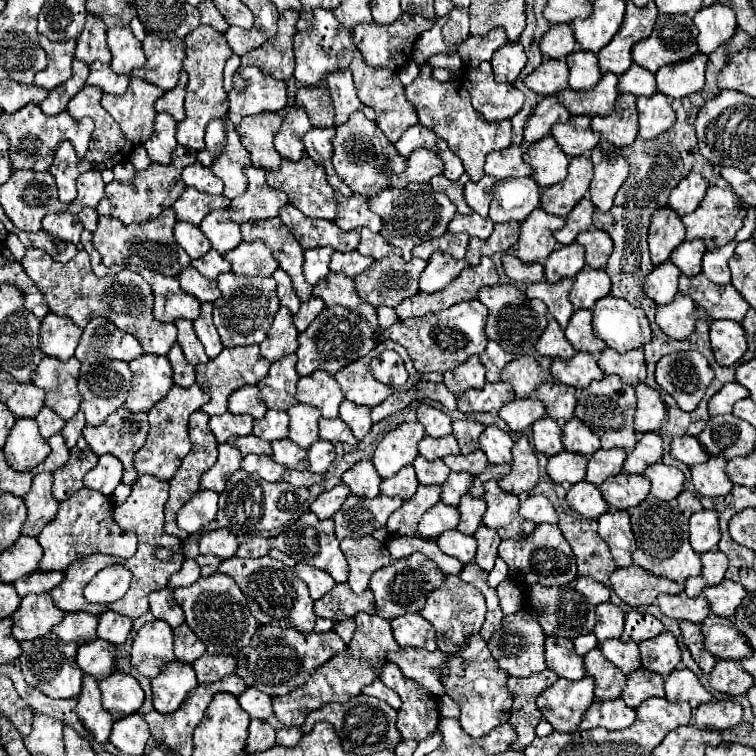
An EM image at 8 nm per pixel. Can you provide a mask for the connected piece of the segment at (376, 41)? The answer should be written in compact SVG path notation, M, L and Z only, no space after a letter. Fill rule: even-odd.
M402 14L394 24L388 24L388 26L380 26L376 22L372 22L372 24L360 24L356 28L352 28L352 38L354 38L354 44L362 52L364 62L368 66L372 66L372 68L388 68L388 70L396 72L396 70L400 70L410 60L414 40L424 30L428 30L430 26L432 26L432 22L426 22L420 16Z

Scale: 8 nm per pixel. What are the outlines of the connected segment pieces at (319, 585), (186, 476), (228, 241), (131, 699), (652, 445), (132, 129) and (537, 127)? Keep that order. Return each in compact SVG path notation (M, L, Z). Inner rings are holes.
M296 564L296 566L294 566L294 572L296 572L296 576L298 576L300 580L304 580L304 582L308 584L310 596L312 596L314 600L322 598L322 596L324 596L328 590L332 590L332 586L336 584L336 582L328 576L328 572L318 570L318 568L314 568L314 566Z
M196 410L192 416L190 416L190 424L188 424L188 436L192 440L192 450L188 452L188 456L182 460L180 468L176 470L174 478L170 480L170 496L168 496L168 502L166 502L166 508L164 508L164 514L166 514L166 524L164 524L164 530L172 536L178 536L178 538L188 538L188 534L184 534L184 530L180 530L176 526L176 514L180 512L180 508L200 490L198 482L202 478L202 474L206 470L210 470L210 466L216 462L216 456L218 456L218 442L212 434L212 430L208 428L208 414L204 414L202 410Z
M226 208L210 212L204 218L204 222L200 222L200 230L208 236L208 240L212 242L212 248L218 254L226 254L242 242L240 224L230 220L230 214Z
M118 670L108 678L100 680L100 690L102 690L102 706L116 720L138 712L138 708L144 702L144 690L136 682L136 678Z
M654 432L642 434L636 448L628 454L624 462L624 472L642 474L648 466L662 462L662 438Z
M138 78L130 80L128 90L122 96L104 94L102 106L112 114L112 118L120 124L120 130L134 146L144 144L154 130L154 102L164 94L154 84L142 82Z
M544 96L524 128L524 138L528 142L542 140L544 136L550 134L550 128L556 122L568 122L568 118L570 118L568 108L556 96Z

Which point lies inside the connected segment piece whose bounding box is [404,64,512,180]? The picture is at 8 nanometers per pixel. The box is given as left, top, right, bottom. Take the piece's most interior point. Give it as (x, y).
(444, 107)

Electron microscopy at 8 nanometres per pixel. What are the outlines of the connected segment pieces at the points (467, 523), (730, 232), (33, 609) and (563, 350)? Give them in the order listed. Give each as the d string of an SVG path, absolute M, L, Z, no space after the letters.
M466 494L458 506L460 510L460 524L458 524L458 530L462 534L474 534L476 528L482 524L482 516L484 516L484 510L486 510L486 502L482 498L472 498L470 494Z
M708 186L700 206L692 214L682 216L686 240L700 238L708 250L726 246L742 228L744 214L746 210L740 206L734 192L720 186Z
M38 594L22 598L22 604L10 618L14 622L12 636L24 642L46 636L64 618L64 612L54 606L50 594Z
M552 318L544 330L544 334L540 336L540 340L536 342L536 352L540 356L562 356L562 358L572 358L576 354L576 350L572 348L572 344L566 340L562 328L558 326L558 322Z

